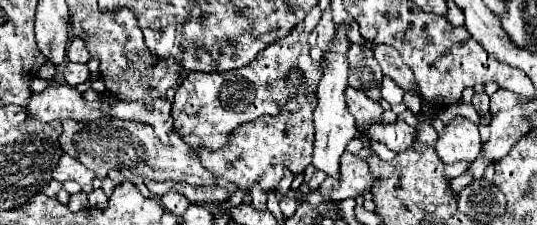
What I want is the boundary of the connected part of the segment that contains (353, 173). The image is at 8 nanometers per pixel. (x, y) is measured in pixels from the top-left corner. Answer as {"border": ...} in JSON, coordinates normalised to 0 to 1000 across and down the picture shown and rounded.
{"border":[[[642,676],[635,693],[635,791],[631,800],[609,791],[598,818],[594,853],[605,871],[620,871],[620,889],[635,898],[642,880],[665,880],[676,853],[691,844],[698,800],[702,782],[691,773],[683,711],[676,711],[665,684]]]}

